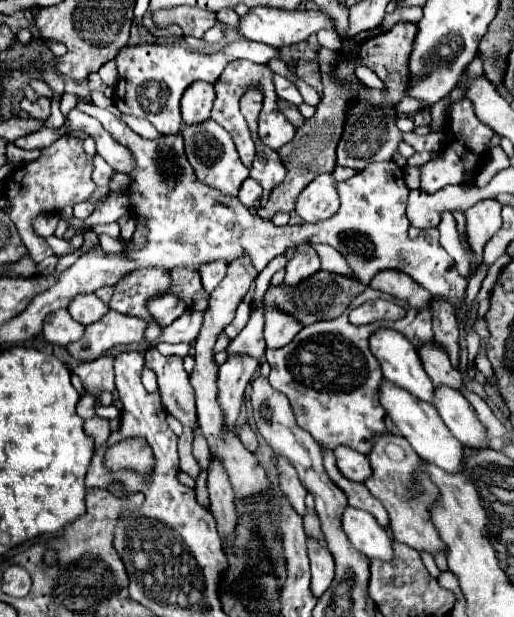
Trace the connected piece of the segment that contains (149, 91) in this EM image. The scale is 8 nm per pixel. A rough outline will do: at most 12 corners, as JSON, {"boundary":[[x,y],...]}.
{"boundary":[[171,41],[115,57],[113,103],[163,135],[183,129],[179,101],[235,59],[265,65],[277,47],[233,41],[213,53]]}

